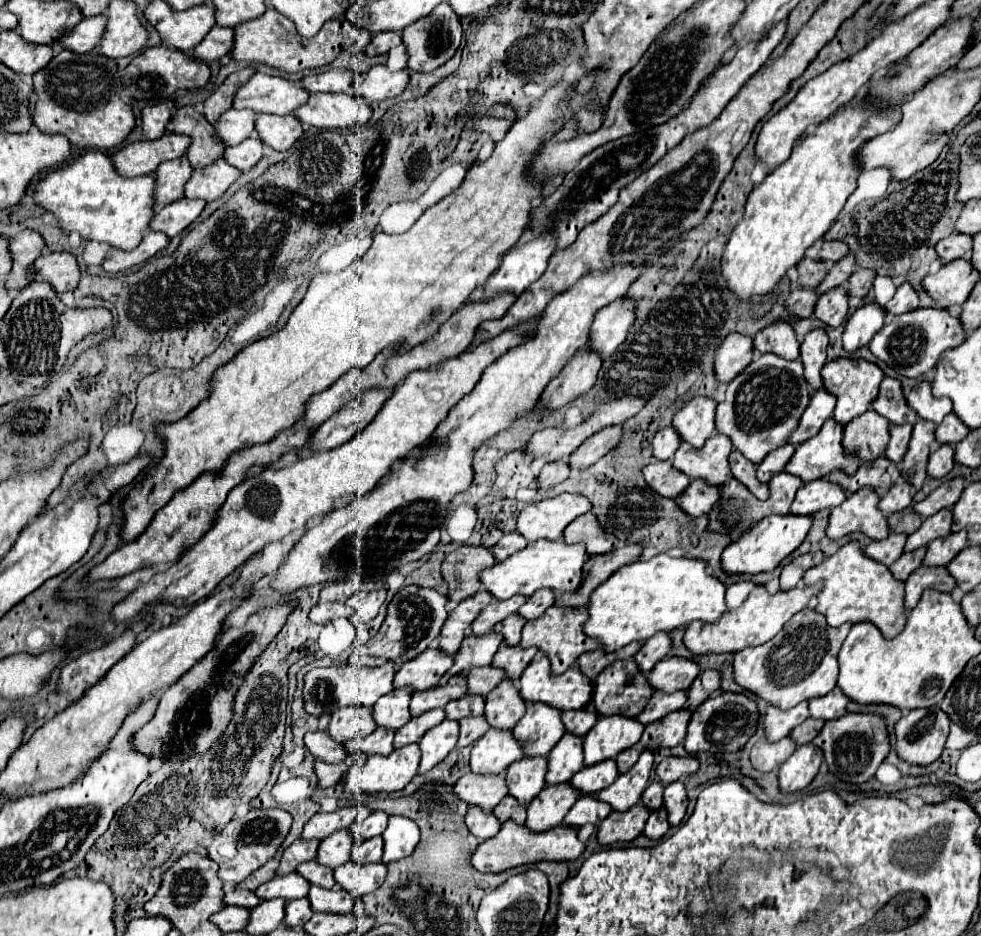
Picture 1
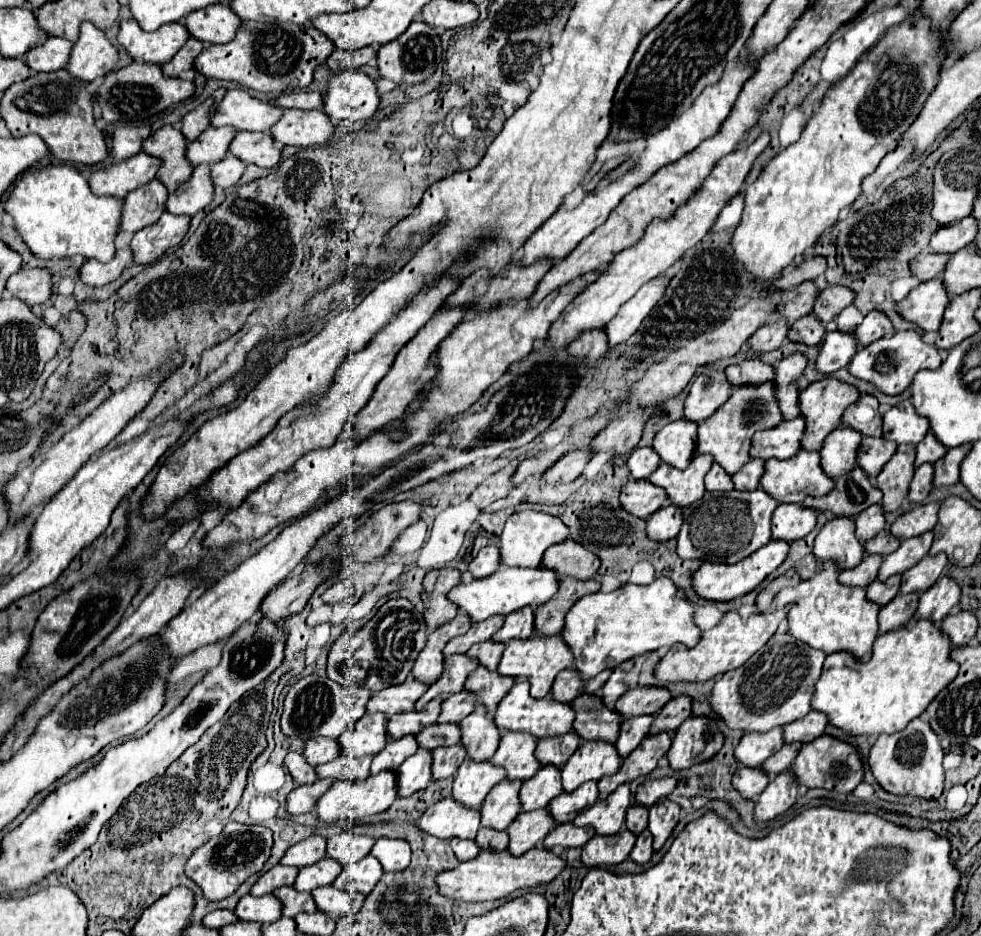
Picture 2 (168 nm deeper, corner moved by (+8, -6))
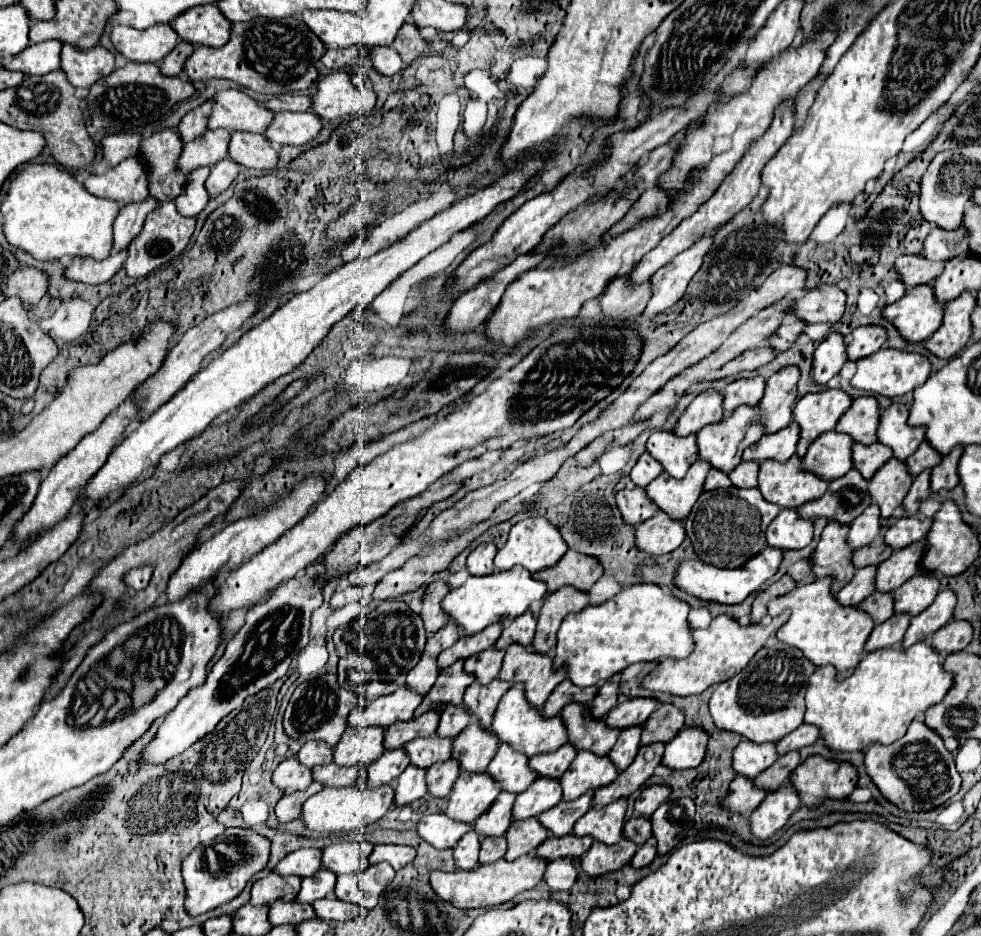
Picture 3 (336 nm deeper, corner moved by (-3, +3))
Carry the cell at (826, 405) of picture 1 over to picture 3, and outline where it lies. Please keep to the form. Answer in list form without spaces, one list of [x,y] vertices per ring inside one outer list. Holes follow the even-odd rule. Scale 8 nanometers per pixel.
[[[791,422],[789,426],[781,428],[779,432],[767,434],[763,436],[757,444],[753,444],[751,448],[747,448],[743,452],[743,460],[755,460],[755,462],[763,462],[767,458],[771,460],[779,460],[779,462],[787,462],[795,450],[797,450],[797,442],[799,442],[799,424]]]

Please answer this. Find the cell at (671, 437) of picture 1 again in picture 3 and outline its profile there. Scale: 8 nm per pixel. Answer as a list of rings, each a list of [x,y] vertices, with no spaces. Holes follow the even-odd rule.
[[[643,452],[639,458],[637,458],[637,462],[635,462],[635,466],[633,466],[633,470],[631,470],[631,480],[633,480],[633,484],[635,486],[647,486],[651,480],[655,480],[659,474],[663,472],[663,466],[649,454],[649,452]]]

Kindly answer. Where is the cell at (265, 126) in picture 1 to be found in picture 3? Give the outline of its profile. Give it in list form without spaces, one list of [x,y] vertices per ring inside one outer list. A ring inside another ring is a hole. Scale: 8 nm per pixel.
[[[233,132],[229,142],[229,158],[245,168],[271,170],[279,162],[279,152],[263,134]]]

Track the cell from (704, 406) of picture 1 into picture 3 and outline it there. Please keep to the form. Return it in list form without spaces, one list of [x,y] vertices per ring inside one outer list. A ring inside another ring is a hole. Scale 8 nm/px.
[[[653,430],[647,450],[663,464],[663,470],[675,478],[683,478],[697,460],[697,436],[677,436],[673,430]]]

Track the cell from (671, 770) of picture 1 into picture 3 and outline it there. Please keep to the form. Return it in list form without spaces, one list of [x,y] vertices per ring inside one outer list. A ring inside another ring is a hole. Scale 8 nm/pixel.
[[[653,784],[653,786],[647,786],[641,794],[639,794],[639,800],[635,802],[635,810],[641,814],[641,816],[651,816],[661,802],[665,802],[671,794],[671,788],[665,786],[665,784]]]

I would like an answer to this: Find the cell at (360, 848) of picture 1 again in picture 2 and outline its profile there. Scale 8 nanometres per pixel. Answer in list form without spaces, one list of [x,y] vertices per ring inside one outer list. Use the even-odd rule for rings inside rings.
[[[366,855],[358,865],[344,867],[332,885],[336,889],[344,889],[348,893],[368,895],[376,887],[376,881],[380,881],[382,873],[384,873],[382,865],[376,861],[376,857]]]

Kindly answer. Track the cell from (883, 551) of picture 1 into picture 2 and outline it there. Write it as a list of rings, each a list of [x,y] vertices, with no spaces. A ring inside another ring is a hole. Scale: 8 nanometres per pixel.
[[[864,557],[864,561],[858,567],[842,571],[840,581],[844,581],[844,585],[864,585],[864,587],[868,587],[876,579],[880,563],[882,563],[882,557]]]

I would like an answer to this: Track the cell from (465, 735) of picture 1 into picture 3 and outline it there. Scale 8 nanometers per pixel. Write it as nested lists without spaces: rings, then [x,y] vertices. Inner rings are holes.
[[[445,760],[445,762],[439,762],[439,764],[433,764],[429,770],[427,770],[427,784],[429,784],[429,792],[437,798],[443,798],[451,792],[453,788],[453,782],[457,780],[459,776],[459,760]]]

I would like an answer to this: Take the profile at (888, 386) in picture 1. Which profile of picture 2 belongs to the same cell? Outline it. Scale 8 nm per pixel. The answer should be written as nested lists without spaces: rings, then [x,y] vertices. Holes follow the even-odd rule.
[[[860,395],[842,415],[842,425],[856,429],[864,437],[882,437],[882,415],[878,413],[878,401],[872,395]]]

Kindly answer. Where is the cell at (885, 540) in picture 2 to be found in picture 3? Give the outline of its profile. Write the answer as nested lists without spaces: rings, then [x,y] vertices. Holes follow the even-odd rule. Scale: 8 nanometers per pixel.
[[[877,544],[877,546],[863,546],[859,548],[855,554],[853,554],[853,564],[857,568],[863,568],[863,566],[877,566],[881,564],[883,560],[887,560],[889,556],[893,554],[893,548],[887,546],[887,544]]]

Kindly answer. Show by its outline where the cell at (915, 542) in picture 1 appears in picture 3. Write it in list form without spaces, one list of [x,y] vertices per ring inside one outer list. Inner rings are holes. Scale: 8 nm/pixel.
[[[925,538],[917,540],[915,544],[909,544],[907,548],[895,550],[883,564],[879,564],[875,590],[893,592],[903,582],[907,582],[911,576],[915,576],[921,566],[925,544],[927,544]]]

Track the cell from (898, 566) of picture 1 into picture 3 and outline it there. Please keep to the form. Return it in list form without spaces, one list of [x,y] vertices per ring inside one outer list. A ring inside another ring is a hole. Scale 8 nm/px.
[[[873,592],[869,598],[861,602],[865,612],[871,612],[875,616],[875,624],[881,624],[881,620],[887,620],[893,610],[893,592]]]

